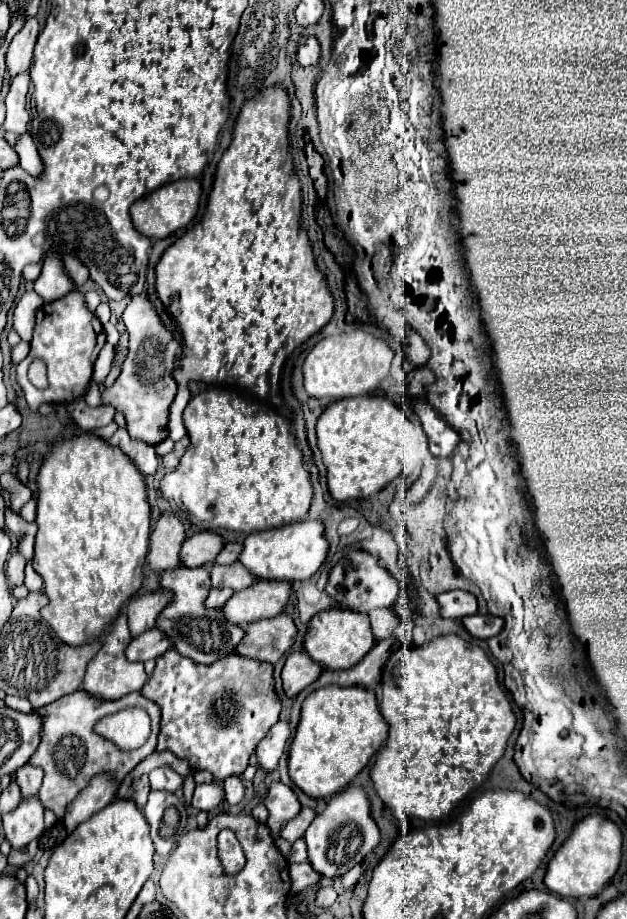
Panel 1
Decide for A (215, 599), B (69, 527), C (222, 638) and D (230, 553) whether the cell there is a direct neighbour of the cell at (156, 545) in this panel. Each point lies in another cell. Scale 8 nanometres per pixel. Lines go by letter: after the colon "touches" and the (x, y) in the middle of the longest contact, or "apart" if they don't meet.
A: apart
B: touches (148, 544)
C: touches (170, 570)
D: apart

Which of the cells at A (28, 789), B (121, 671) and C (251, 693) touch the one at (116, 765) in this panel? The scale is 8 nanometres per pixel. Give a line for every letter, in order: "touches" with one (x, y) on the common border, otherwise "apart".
A: touches (42, 777)
B: touches (107, 698)
C: touches (160, 715)

